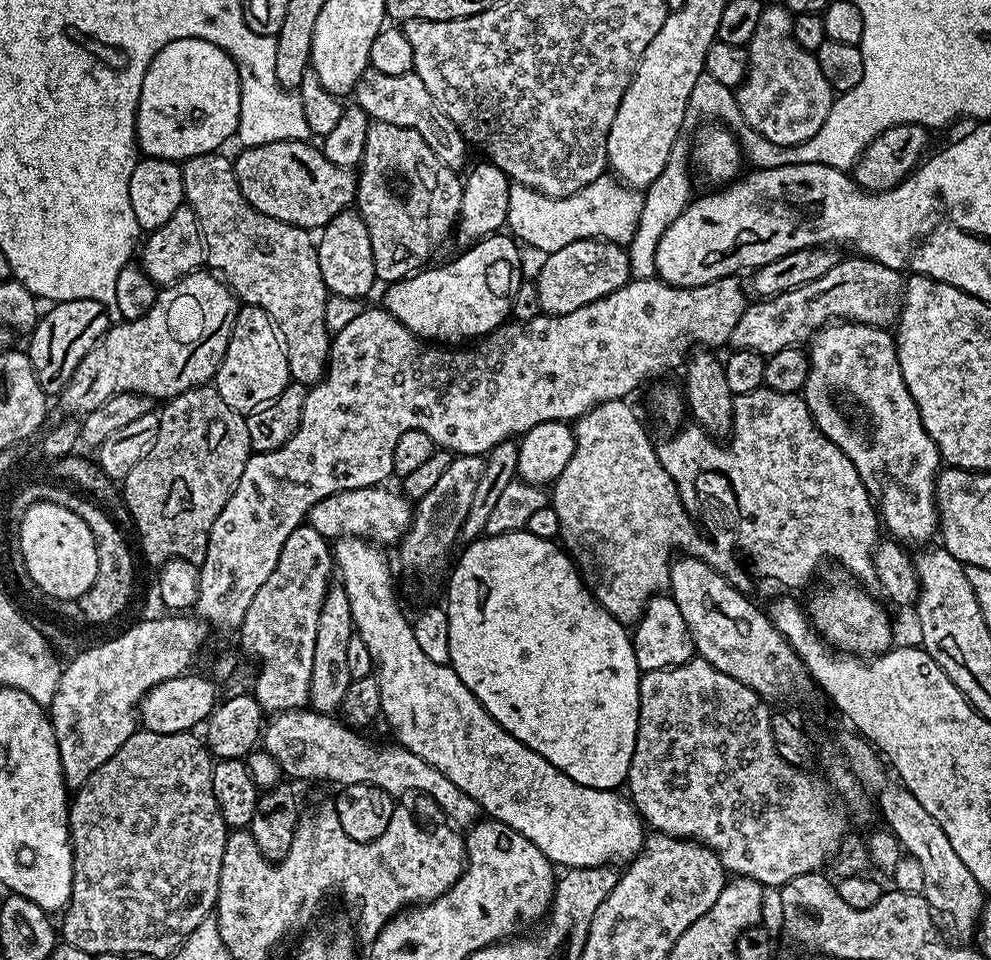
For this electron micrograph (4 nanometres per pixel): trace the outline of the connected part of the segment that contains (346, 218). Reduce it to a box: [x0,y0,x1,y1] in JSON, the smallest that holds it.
[316,211,377,300]

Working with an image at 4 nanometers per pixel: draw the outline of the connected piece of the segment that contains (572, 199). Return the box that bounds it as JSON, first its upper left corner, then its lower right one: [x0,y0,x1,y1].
[507,174,643,254]

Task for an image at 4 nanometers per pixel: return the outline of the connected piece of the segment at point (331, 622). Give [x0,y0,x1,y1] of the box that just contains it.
[308,582,354,713]

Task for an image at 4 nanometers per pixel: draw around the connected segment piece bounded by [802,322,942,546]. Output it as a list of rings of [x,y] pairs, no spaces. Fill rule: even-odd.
[[[833,322],[812,337],[807,353],[808,377],[802,395],[818,430],[854,462],[854,470],[858,470],[866,490],[872,495],[872,503],[878,509],[886,532],[888,528],[887,535],[908,546],[927,545],[931,541],[928,539],[938,532],[936,477],[942,461],[936,443],[922,426],[918,406],[902,378],[893,333],[869,324]]]

